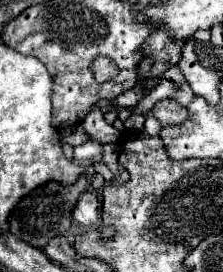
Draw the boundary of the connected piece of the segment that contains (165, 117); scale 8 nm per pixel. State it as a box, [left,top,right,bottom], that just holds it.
[152,100,188,128]

